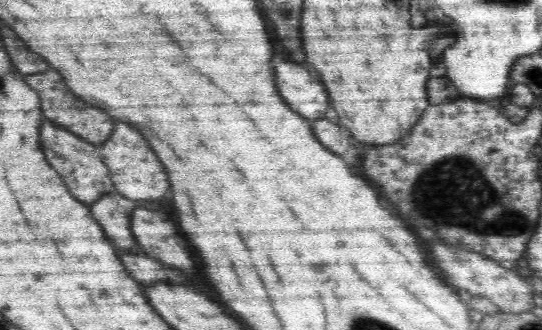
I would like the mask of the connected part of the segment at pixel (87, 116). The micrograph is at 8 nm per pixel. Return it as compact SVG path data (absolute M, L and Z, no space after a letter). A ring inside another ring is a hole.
M47 70L43 74L35 74L35 76L27 76L25 78L27 84L37 90L39 98L41 98L41 110L45 114L45 120L53 120L57 126L65 126L65 130L76 134L83 140L87 140L92 145L100 146L101 142L105 142L111 132L113 132L113 118L109 118L103 110L99 108L93 108L93 106L87 106L83 100L79 100L73 92L69 92L69 88L65 86L65 82L61 80L59 72L55 70Z

